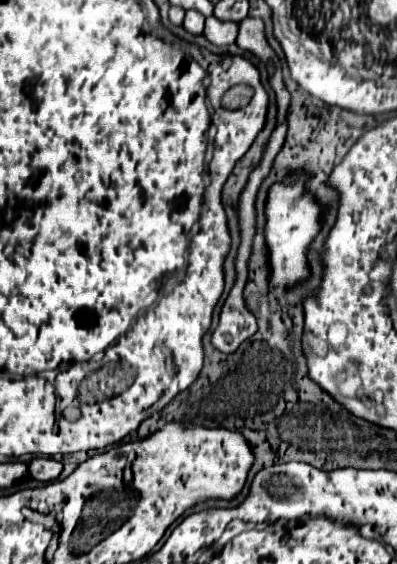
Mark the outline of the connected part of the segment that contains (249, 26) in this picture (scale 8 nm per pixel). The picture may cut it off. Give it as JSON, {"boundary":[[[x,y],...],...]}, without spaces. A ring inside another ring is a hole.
{"boundary":[[[246,18],[246,20],[240,22],[240,32],[238,32],[236,44],[242,50],[254,54],[262,62],[268,62],[268,60],[276,58],[274,50],[270,48],[270,44],[266,40],[264,22],[260,18]]]}

